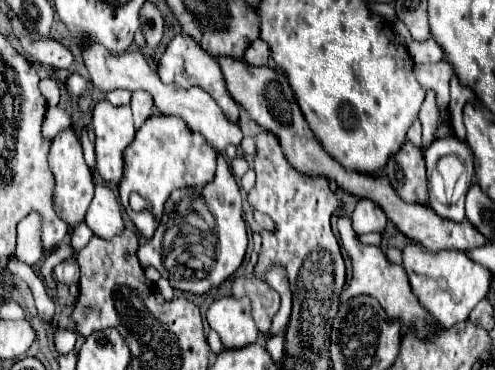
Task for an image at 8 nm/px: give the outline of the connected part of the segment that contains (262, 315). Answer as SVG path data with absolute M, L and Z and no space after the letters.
M254 276L236 278L232 284L232 290L236 298L242 298L242 296L250 298L252 310L254 310L254 322L258 330L266 334L272 324L272 318L280 310L280 294L272 290L268 284L256 280Z

